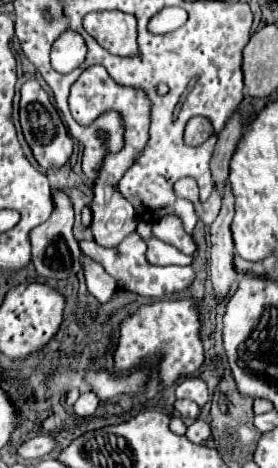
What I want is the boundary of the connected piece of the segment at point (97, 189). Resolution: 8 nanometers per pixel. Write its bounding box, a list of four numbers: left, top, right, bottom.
[92,144,142,248]

